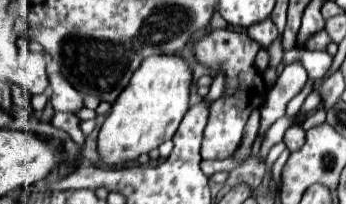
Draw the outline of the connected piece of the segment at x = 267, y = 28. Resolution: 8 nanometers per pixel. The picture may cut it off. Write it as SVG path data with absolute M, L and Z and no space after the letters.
M264 19L260 23L254 23L252 27L248 27L248 35L258 41L264 49L270 47L270 43L276 39L278 31L276 31L276 25L270 21L270 19Z

